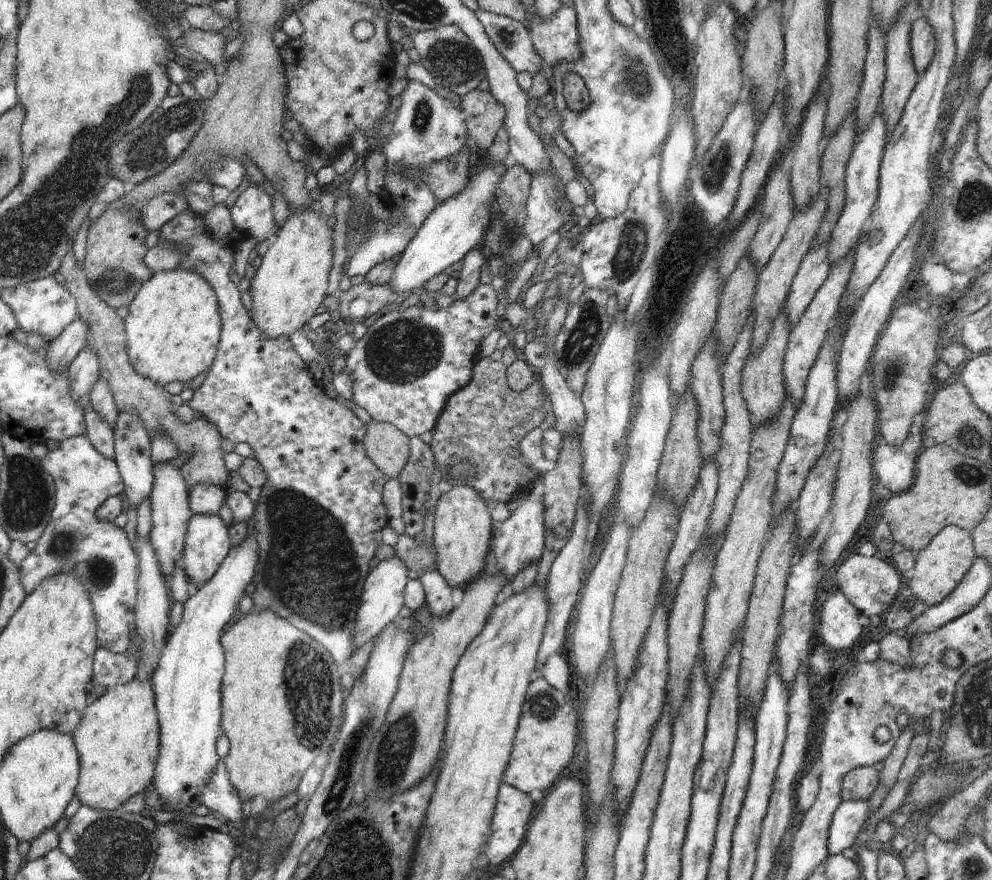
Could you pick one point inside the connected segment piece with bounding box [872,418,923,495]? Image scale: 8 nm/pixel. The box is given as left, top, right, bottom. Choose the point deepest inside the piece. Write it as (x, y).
(895, 465)

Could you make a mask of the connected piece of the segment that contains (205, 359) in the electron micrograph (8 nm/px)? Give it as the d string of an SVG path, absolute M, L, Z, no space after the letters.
M176 268L153 274L138 289L128 305L128 315L123 319L126 331L127 355L131 367L144 378L164 387L168 382L189 382L204 374L215 359L221 337L221 318L216 295L210 285L197 272Z

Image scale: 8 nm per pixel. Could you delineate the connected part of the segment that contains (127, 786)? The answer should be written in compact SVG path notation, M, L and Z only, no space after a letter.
M134 678L109 687L101 697L88 702L72 738L79 756L79 781L75 797L81 805L98 811L113 811L153 782L160 748L160 725L155 692L150 681Z

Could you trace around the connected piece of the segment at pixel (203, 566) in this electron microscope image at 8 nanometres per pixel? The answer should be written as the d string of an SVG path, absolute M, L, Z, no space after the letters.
M218 515L191 516L181 561L190 583L202 586L216 574L232 546L228 528Z

